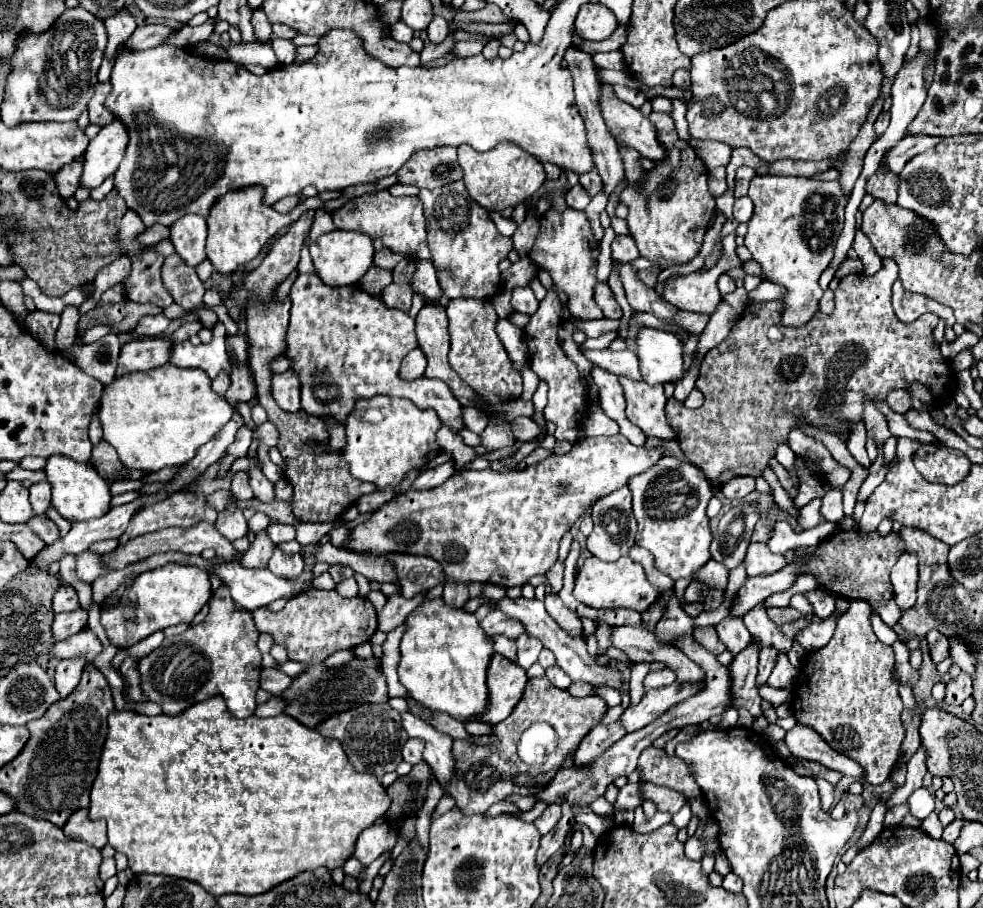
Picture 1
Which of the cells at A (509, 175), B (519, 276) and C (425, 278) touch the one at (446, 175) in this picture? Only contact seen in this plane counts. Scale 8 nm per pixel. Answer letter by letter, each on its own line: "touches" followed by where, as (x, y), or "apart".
A: touches (459, 164)
B: apart
C: apart

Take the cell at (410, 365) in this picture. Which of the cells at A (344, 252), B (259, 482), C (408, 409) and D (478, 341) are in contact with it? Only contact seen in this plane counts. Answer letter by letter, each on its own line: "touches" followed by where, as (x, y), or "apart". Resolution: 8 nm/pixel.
A: apart
B: apart
C: apart
D: apart

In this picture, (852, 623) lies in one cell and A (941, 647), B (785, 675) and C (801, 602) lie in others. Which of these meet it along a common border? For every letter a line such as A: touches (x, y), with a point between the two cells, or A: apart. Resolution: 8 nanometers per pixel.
A: apart
B: touches (795, 678)
C: apart

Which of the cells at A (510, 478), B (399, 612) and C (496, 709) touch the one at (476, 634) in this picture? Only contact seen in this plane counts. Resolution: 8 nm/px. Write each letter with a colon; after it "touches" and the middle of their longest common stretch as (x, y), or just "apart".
A: touches (448, 605)
B: touches (413, 610)
C: touches (487, 686)

